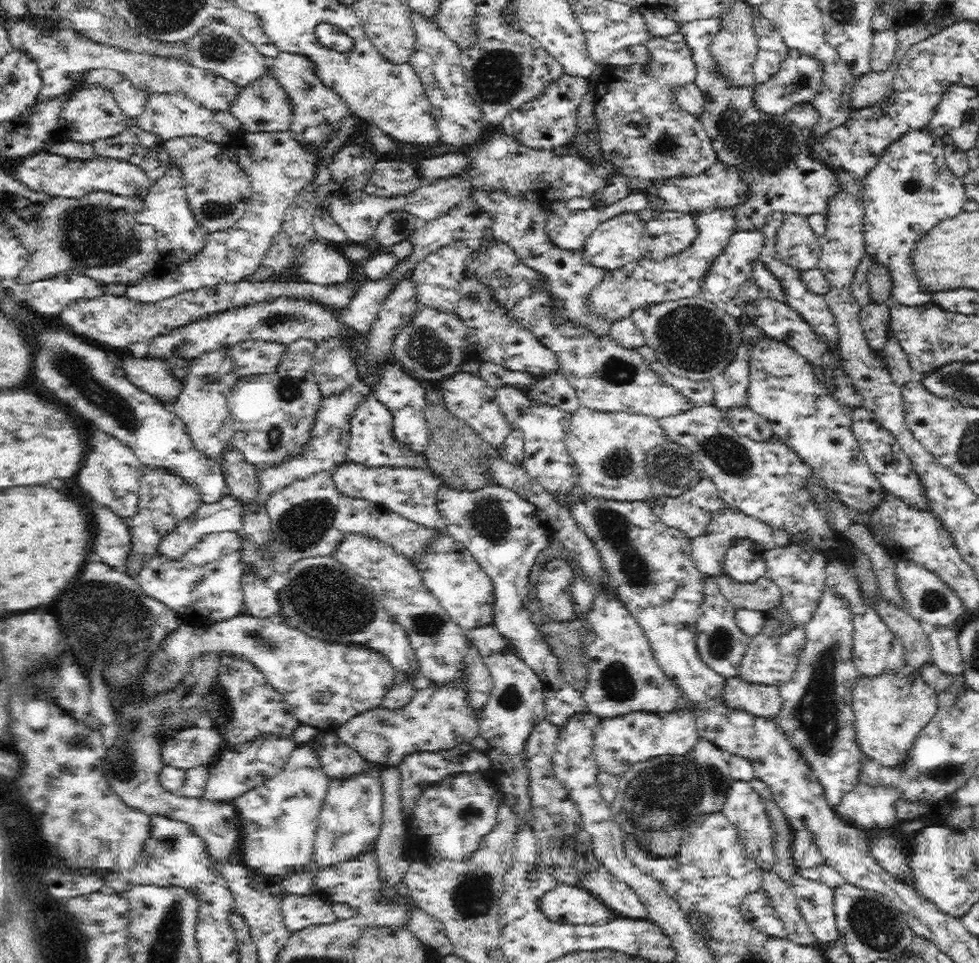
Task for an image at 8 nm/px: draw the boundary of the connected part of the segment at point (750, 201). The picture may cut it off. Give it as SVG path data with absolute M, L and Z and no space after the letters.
M704 19L681 25L680 32L686 34L699 65L699 73L695 83L704 92L706 98L705 110L699 114L699 118L710 137L719 162L736 168L742 181L744 181L744 185L746 185L744 202L731 209L737 232L761 232L766 225L768 214L772 212L801 214L805 217L814 213L824 214L826 202L836 190L832 173L828 172L824 161L813 153L810 145L810 134L807 130L798 128L784 115L774 116L761 113L754 107L752 88L732 87L730 81L720 77L714 61L710 60L708 48L713 38L719 35L722 30L724 30L724 23L721 19Z

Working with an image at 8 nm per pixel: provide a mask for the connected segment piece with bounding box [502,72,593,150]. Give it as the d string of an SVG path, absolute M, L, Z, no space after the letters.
M562 72L556 80L544 86L542 93L525 102L503 120L503 132L526 146L544 150L565 146L577 130L580 105L584 102L585 96L590 94L593 94L593 84L588 77L572 76Z

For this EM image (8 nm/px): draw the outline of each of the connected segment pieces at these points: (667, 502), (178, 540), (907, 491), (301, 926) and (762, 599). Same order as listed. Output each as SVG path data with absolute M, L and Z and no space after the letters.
M706 478L680 498L652 496L648 502L654 514L665 525L682 531L689 538L702 534L708 516L727 506L716 485Z
M225 495L218 502L205 503L200 510L180 523L157 548L157 554L178 558L207 534L242 529L239 502Z
M862 407L855 408L853 414L853 433L859 442L872 472L880 481L886 494L916 510L920 514L930 514L936 517L936 508L932 507L930 494L927 493L927 483L923 482L922 474L915 469L910 454L903 450L902 442L892 431L886 430L872 411Z
M313 889L310 894L283 891L280 894L280 906L284 926L290 933L341 920L334 912L333 903L321 894L314 893Z
M724 576L718 577L716 583L720 592L738 609L767 612L781 604L781 588L766 576L748 583Z

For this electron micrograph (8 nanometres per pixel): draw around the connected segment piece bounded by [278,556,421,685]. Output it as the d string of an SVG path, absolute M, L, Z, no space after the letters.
M334 556L318 557L300 561L299 564L294 565L287 572L285 577L285 585L278 593L281 601L290 604L288 610L292 610L290 616L298 620L298 630L324 642L362 645L382 653L397 670L398 685L403 685L406 681L412 681L413 683L421 675L415 650L410 644L404 627L382 608L373 590L367 585L364 578L355 573L355 570L342 564Z

